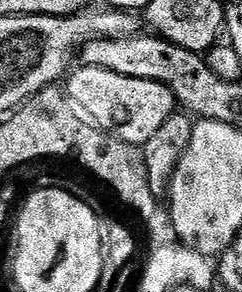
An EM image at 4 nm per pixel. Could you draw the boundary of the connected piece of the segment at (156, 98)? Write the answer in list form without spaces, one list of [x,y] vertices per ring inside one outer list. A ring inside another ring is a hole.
[[[77,68],[65,80],[65,91],[72,105],[96,128],[110,132],[126,144],[147,144],[149,138],[153,138],[153,134],[161,130],[165,118],[177,111],[175,95],[161,82],[149,82],[145,78],[125,78],[125,74],[113,74],[113,70],[104,68]]]

